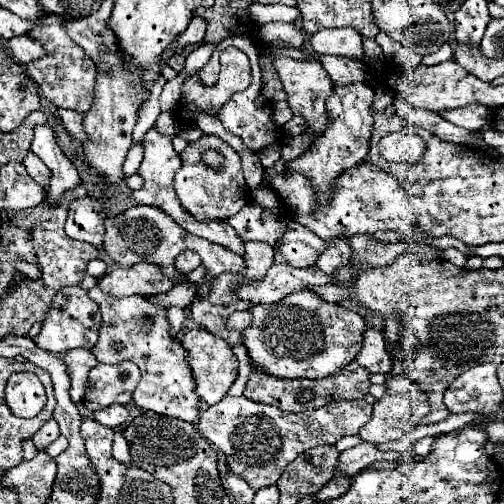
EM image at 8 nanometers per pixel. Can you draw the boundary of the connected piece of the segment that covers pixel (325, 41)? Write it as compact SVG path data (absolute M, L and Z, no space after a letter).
M324 29L310 37L310 47L318 55L338 55L356 61L364 61L362 37L354 29Z

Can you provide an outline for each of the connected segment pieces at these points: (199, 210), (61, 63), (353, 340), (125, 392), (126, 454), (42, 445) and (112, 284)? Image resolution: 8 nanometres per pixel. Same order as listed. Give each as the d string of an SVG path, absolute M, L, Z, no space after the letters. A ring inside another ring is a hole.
M202 135L198 141L188 143L186 149L180 153L182 157L182 167L174 177L174 189L176 195L182 203L184 209L188 209L196 219L228 219L232 215L236 215L244 205L250 203L250 187L244 181L242 175L242 165L240 165L240 155L238 151L234 151L226 141L212 141L212 135ZM206 149L218 149L224 155L224 169L222 171L214 171L208 169L208 165L204 165L202 161L202 153Z
M48 13L40 21L36 21L36 27L32 31L28 31L26 35L42 43L44 57L30 61L26 65L26 73L30 79L36 81L36 85L42 89L42 93L46 95L46 99L52 105L86 113L92 105L92 99L94 99L96 67L94 67L94 61L84 53L84 49L80 49L74 41L70 41L70 37L66 33L66 23L74 21L74 19L76 17Z
M312 289L286 295L272 305L252 305L252 323L242 329L242 343L256 367L278 379L322 379L336 375L362 347L364 319L338 303L324 301Z
M122 361L120 365L96 365L88 379L92 381L92 389L86 393L84 397L84 407L88 411L100 411L106 409L110 405L128 405L132 399L132 393L136 389L136 385L140 383L140 369L138 365L130 363L130 361Z
M116 431L116 433L114 433L112 455L114 455L118 461L122 461L122 463L130 465L130 447L128 447L128 441L124 441L124 437L122 437L122 433L120 433L120 431Z
M50 419L32 435L32 443L36 445L36 449L46 449L58 435L60 435L60 429L58 429L56 421Z
M138 263L126 269L114 269L98 279L98 287L110 297L130 297L130 295L158 295L174 287L172 281L158 281L158 267L152 263Z

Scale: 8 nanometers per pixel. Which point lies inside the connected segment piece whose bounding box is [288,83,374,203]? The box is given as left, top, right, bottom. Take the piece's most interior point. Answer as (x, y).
(346, 141)

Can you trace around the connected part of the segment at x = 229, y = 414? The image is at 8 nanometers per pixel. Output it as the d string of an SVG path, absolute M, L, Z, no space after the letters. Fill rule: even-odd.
M226 395L222 401L200 413L198 431L214 443L224 455L234 473L238 473L254 491L272 485L280 479L286 465L300 453L318 445L336 445L346 435L356 435L372 415L372 405L366 401L332 401L314 411L284 413L274 405L248 401L244 395Z

